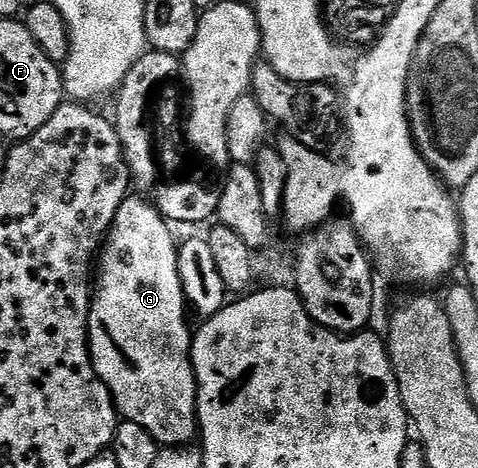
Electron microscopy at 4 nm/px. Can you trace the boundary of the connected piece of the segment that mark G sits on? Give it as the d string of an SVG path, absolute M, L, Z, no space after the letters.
M127 196L120 204L120 208L110 225L110 230L106 233L100 247L100 257L96 262L96 289L90 299L90 328L88 331L90 361L94 363L94 370L98 374L98 379L110 389L110 394L114 397L114 405L125 421L140 424L140 428L144 428L144 432L148 432L157 440L159 447L185 446L193 443L193 438L195 441L200 427L198 424L198 381L194 379L194 367L192 365L192 330L186 327L188 307L180 284L180 272L178 271L179 243L175 241L172 232L169 230L169 224L163 218L157 205L151 199L150 202L146 199L149 197L138 197L142 198Z

